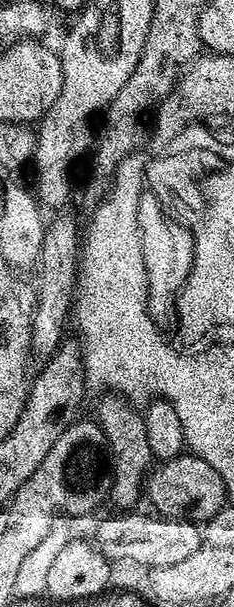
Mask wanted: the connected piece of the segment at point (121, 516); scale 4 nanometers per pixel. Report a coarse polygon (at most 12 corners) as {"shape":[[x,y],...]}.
{"shape":[[113,513],[95,544],[110,561],[156,569],[199,553],[202,528]]}

